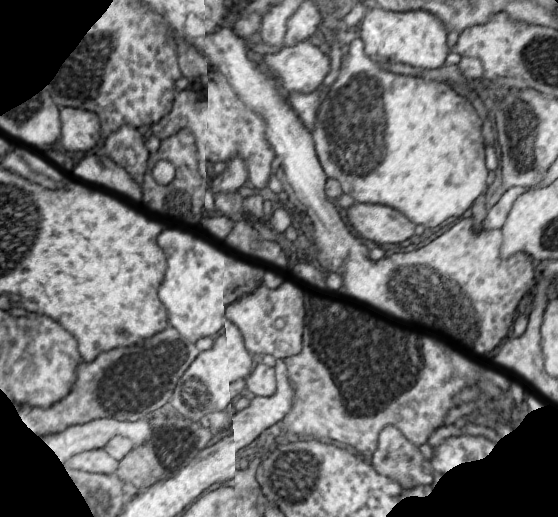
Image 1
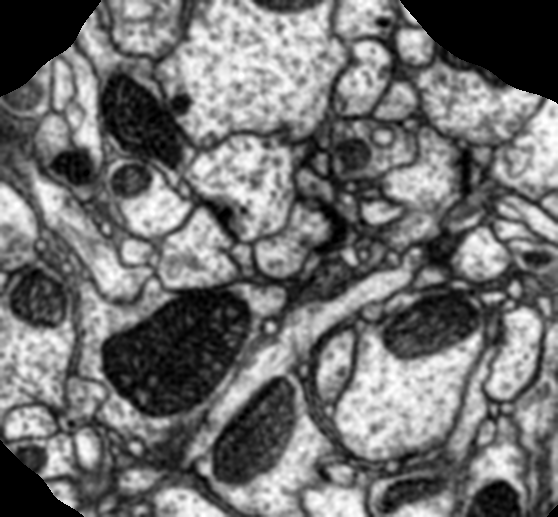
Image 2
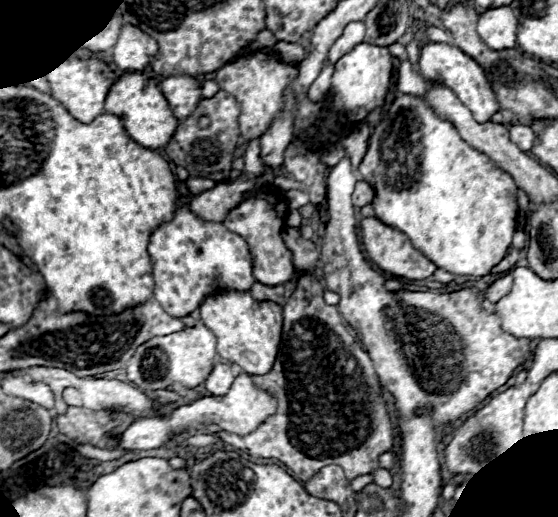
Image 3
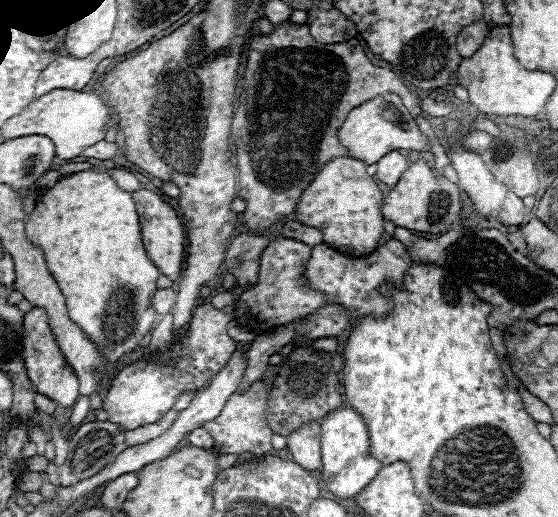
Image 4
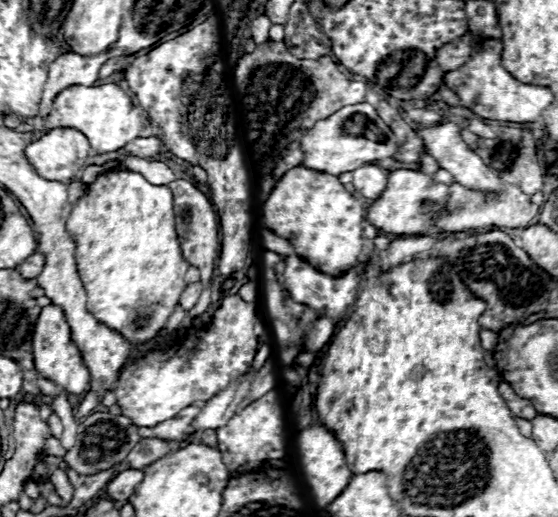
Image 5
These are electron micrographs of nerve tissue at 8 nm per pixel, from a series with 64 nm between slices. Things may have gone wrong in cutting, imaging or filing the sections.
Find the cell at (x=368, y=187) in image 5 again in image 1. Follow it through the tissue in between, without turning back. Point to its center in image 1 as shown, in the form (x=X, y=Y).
(x=260, y=382)

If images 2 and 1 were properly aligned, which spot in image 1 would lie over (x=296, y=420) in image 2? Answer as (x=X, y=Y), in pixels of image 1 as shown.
(x=425, y=263)

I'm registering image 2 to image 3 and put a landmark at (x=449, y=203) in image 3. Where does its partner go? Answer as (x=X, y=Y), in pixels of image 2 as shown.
(x=397, y=392)

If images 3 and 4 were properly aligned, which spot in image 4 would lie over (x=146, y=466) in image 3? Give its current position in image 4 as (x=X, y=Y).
(x=487, y=107)

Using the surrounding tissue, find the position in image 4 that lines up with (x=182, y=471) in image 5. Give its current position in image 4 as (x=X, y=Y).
(x=175, y=468)

